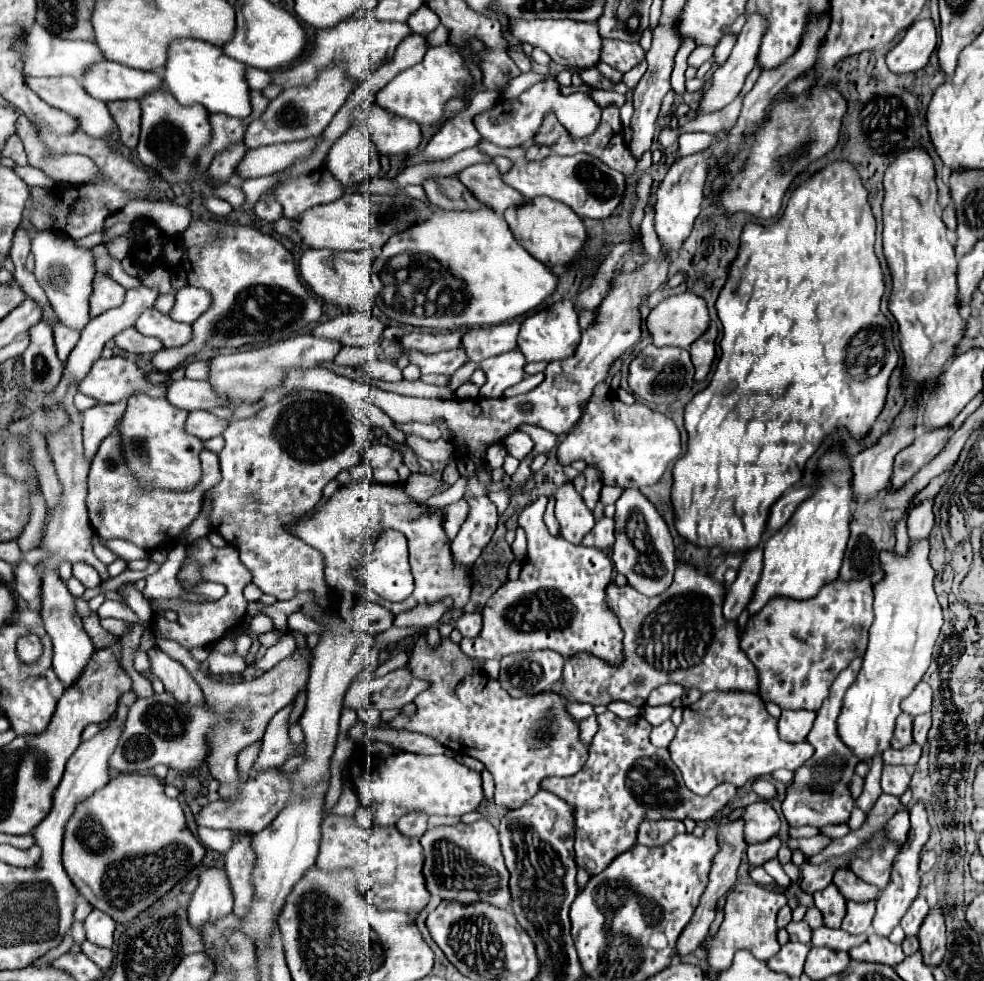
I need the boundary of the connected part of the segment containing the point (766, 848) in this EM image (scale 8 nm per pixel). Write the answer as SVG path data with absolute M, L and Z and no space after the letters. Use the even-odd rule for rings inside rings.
M772 836L766 842L758 842L758 844L750 844L746 850L746 855L749 863L752 866L762 866L765 862L770 860L770 854L774 852L774 858L780 850L782 842L778 836Z

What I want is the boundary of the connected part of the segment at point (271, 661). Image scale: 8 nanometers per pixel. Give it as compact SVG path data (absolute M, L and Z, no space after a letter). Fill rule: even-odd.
M286 630L284 636L280 636L278 642L264 652L264 656L256 662L256 666L266 672L266 670L274 668L278 662L290 658L290 656L296 652L296 648L298 648L298 644L296 644L296 634L294 634L292 630Z

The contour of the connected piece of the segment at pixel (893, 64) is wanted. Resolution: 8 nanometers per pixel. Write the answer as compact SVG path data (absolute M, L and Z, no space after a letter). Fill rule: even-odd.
M918 20L906 30L906 36L888 52L886 62L894 72L916 72L924 68L936 48L936 28L932 20Z

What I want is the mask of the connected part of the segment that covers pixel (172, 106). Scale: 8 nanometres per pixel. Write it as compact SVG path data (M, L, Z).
M156 88L148 92L144 98L140 98L140 108L142 108L142 132L136 152L142 164L154 168L170 184L192 180L194 160L200 148L210 140L210 124L206 108L202 108L200 104L182 106L164 88Z

